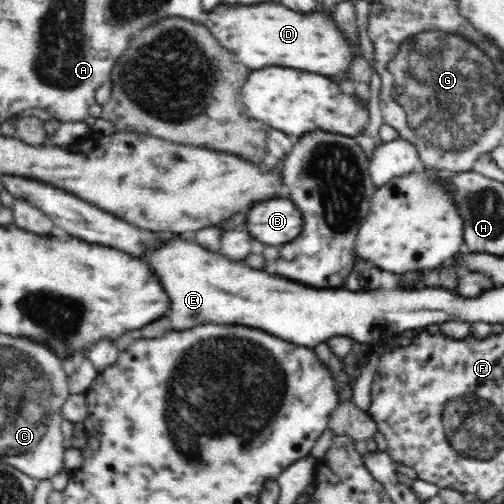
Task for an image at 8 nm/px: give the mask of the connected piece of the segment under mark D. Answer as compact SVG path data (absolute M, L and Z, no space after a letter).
M264 2L254 6L215 6L206 12L202 23L249 70L285 66L328 78L348 78L355 46L336 30L332 20L322 8L312 13L299 13L280 2Z

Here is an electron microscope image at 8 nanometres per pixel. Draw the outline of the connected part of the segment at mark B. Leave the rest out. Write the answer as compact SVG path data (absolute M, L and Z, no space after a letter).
M266 200L250 208L246 228L252 238L270 246L278 246L300 234L300 226L303 225L300 214L290 200Z

